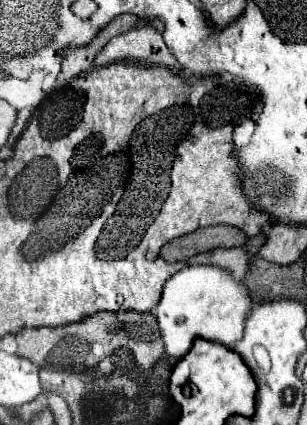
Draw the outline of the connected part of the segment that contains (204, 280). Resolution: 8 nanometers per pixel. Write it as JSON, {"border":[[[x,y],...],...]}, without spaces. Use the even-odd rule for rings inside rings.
{"border":[[[204,264],[204,266],[186,266],[180,272],[176,272],[174,276],[170,276],[166,280],[160,302],[152,312],[158,318],[160,334],[162,334],[164,346],[166,346],[166,354],[174,356],[174,358],[182,358],[192,348],[192,342],[196,338],[214,340],[214,342],[220,342],[220,344],[232,348],[244,334],[244,322],[250,314],[250,308],[252,308],[252,298],[248,298],[248,290],[244,290],[242,282],[234,280],[232,274],[224,268]]]}

